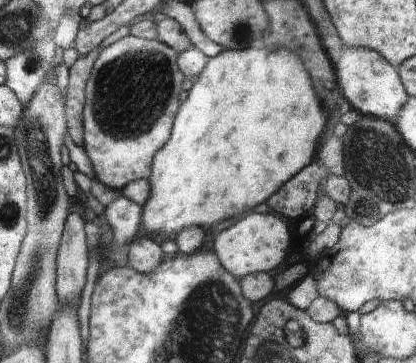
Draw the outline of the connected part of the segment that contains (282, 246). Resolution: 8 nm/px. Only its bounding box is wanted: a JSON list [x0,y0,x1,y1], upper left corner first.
[214,213,289,279]

